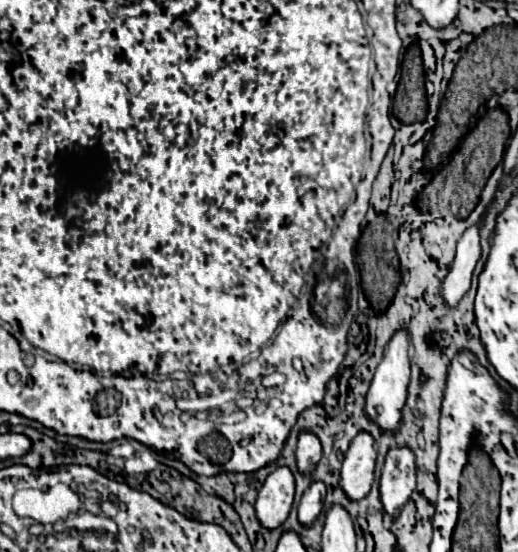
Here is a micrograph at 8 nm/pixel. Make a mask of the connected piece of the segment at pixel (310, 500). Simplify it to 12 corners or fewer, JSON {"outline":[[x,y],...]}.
{"outline":[[319,480],[303,492],[299,522],[311,526],[323,508],[325,484]]}

